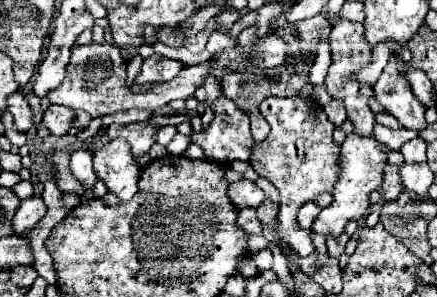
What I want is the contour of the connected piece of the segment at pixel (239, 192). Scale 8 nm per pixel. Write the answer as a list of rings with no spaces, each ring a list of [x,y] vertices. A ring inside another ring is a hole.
[[[241,179],[229,185],[229,199],[237,209],[243,209],[243,207],[257,209],[265,201],[265,193],[253,181]]]

